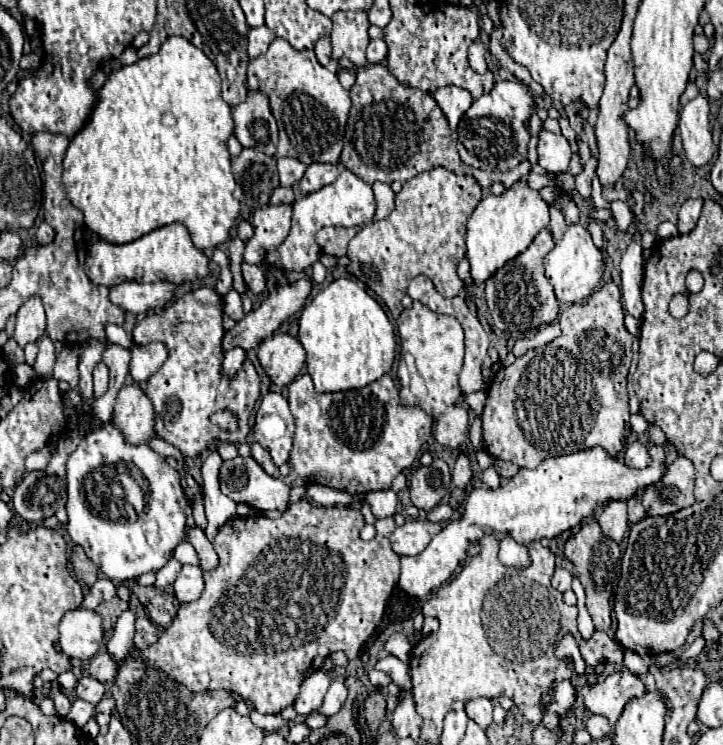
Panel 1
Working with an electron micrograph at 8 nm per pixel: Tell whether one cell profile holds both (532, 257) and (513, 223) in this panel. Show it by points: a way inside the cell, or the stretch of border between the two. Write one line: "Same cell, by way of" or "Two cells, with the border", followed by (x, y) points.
Two cells, with the border (486, 284), (486, 281), (498, 269), (504, 267), (508, 261), (515, 259), (520, 253), (524, 253), (542, 229), (548, 228)

